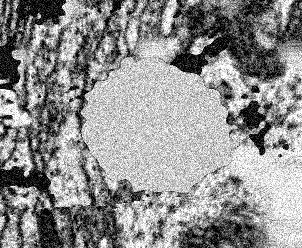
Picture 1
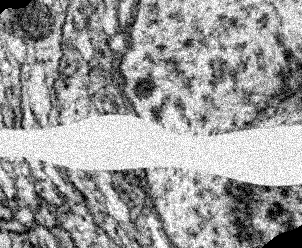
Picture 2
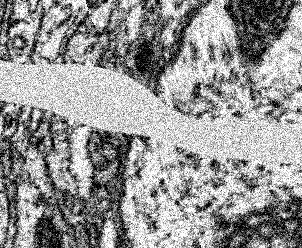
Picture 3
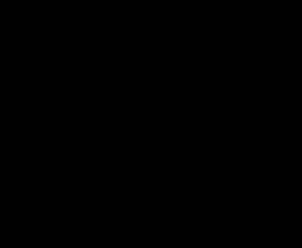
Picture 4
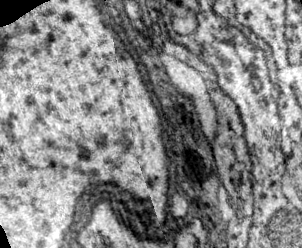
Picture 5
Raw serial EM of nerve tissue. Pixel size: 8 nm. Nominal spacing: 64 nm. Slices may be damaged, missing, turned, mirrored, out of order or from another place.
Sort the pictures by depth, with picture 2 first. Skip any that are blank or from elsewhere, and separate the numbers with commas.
2, 3, 1, 5

